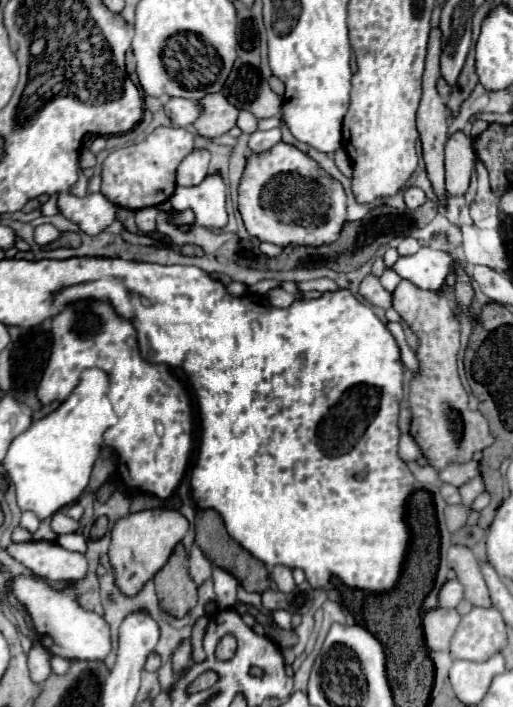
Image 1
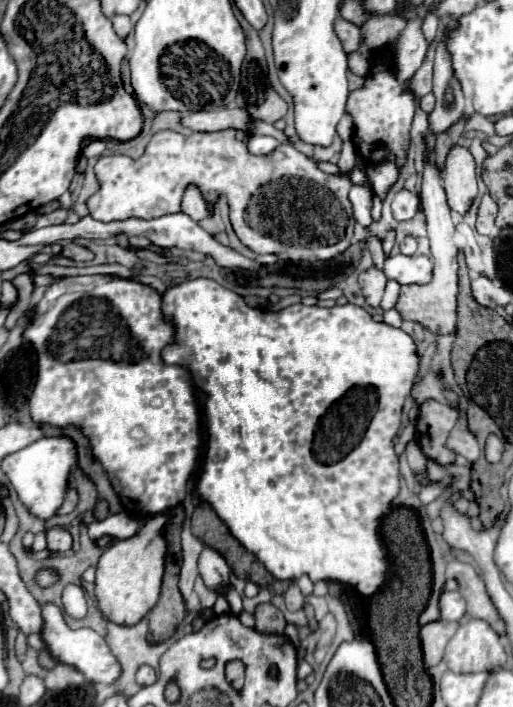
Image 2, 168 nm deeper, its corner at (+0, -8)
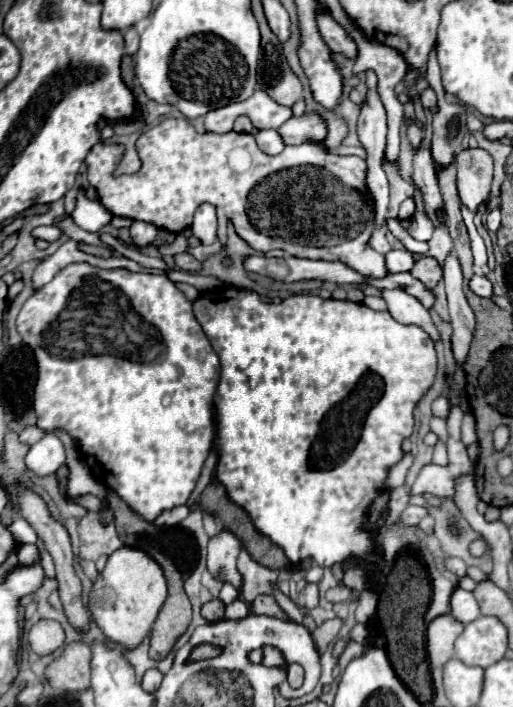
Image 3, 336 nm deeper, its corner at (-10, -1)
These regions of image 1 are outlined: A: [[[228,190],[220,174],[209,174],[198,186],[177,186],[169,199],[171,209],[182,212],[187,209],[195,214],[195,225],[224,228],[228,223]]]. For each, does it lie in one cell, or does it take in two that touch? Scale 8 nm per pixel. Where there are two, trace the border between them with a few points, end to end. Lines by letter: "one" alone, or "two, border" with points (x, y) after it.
A: one

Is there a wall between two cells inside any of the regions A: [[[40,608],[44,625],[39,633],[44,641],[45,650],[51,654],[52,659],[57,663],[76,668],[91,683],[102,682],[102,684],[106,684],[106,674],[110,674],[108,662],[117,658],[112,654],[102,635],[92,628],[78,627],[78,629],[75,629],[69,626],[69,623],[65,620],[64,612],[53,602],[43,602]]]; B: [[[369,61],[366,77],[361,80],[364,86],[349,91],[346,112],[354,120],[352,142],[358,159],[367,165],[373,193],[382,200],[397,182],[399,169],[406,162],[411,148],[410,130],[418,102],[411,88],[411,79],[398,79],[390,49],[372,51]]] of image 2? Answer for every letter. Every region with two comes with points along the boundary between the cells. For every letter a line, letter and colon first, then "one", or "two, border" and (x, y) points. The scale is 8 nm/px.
A: one
B: two, border (368, 168), (378, 163), (391, 162), (398, 169)

